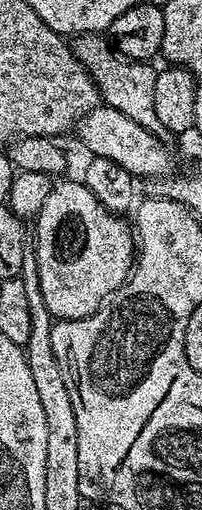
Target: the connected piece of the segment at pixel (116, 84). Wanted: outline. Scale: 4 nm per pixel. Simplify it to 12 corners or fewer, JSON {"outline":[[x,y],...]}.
{"outline":[[101,34],[72,52],[103,104],[155,135],[153,64],[128,60]]}

